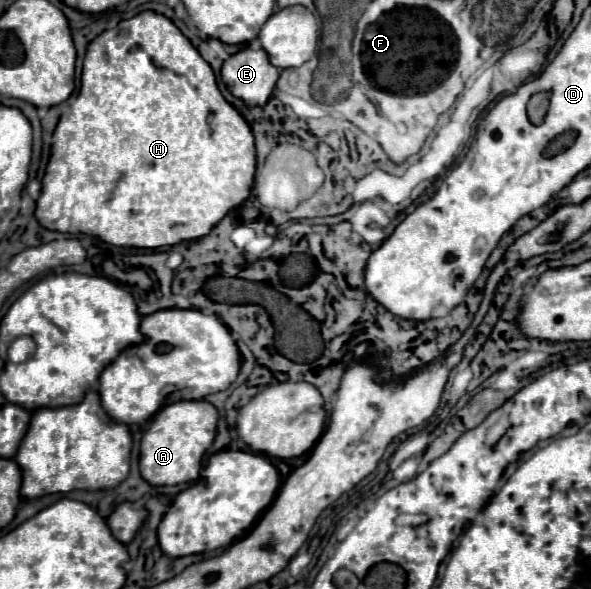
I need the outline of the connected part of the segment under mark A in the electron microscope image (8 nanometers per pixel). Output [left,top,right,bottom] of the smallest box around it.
[141,400,217,486]

